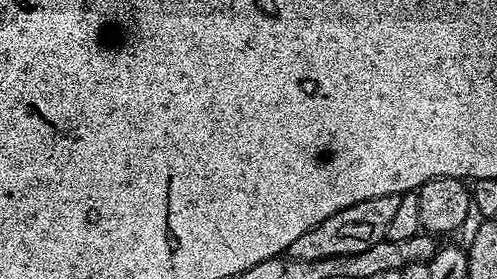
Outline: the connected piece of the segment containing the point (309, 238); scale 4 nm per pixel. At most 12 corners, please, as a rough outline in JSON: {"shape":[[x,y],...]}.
{"shape":[[397,195],[346,207],[298,235],[291,256],[354,255],[386,238]]}

